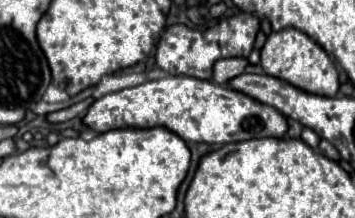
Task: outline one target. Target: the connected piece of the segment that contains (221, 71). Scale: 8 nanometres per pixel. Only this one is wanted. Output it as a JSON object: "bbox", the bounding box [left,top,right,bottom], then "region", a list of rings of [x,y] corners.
{"bbox":[213,58,247,84],"region":[[[223,58],[213,66],[213,80],[217,84],[227,84],[231,78],[237,78],[245,72],[247,60],[245,58]]]}

